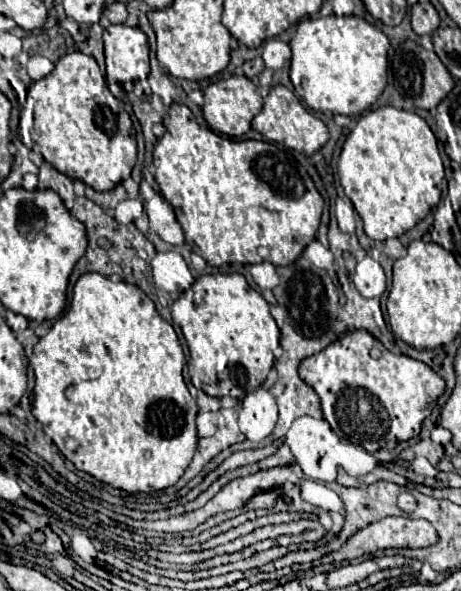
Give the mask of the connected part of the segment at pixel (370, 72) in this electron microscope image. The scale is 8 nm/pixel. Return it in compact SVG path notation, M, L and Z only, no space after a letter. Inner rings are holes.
M325 16L325 18L305 18L297 24L297 32L289 42L293 50L291 58L291 82L295 86L297 96L305 100L305 104L313 110L359 116L369 106L377 102L385 84L387 84L389 38L365 18L359 16Z

